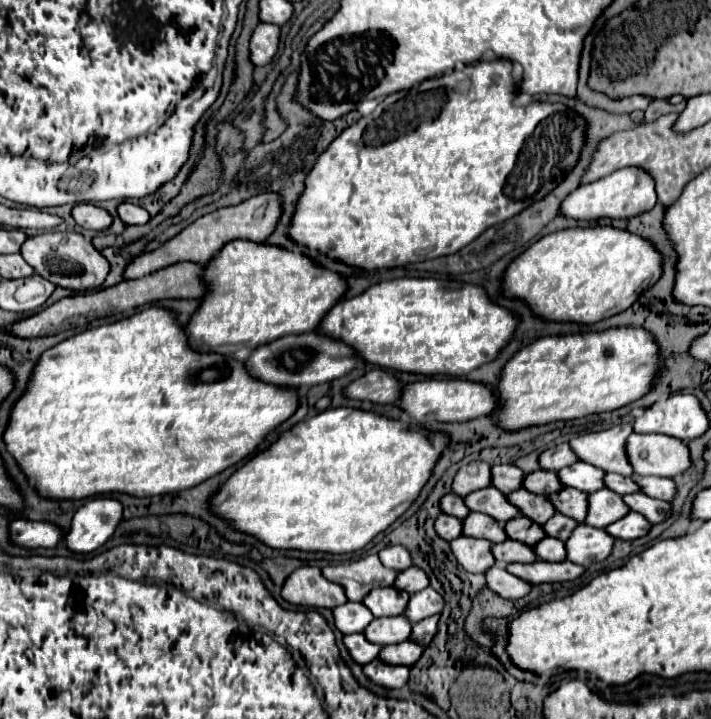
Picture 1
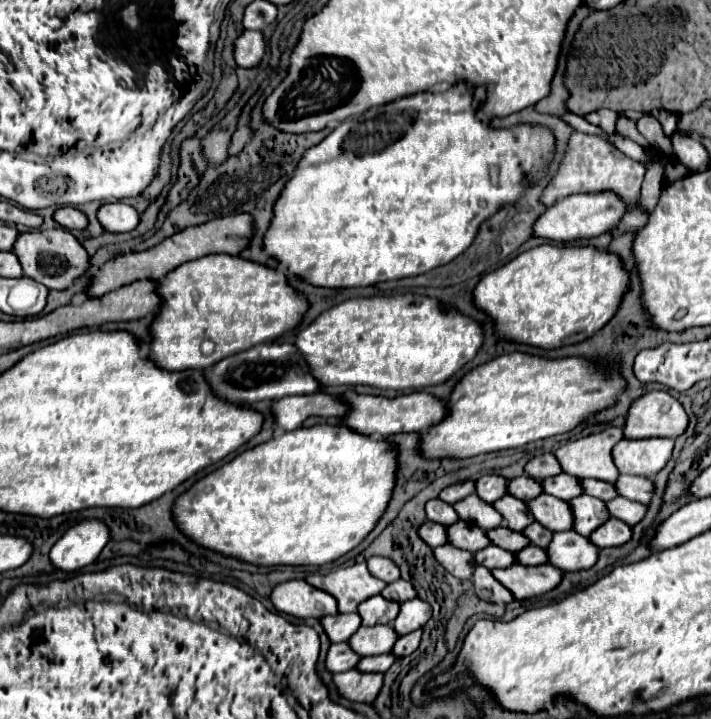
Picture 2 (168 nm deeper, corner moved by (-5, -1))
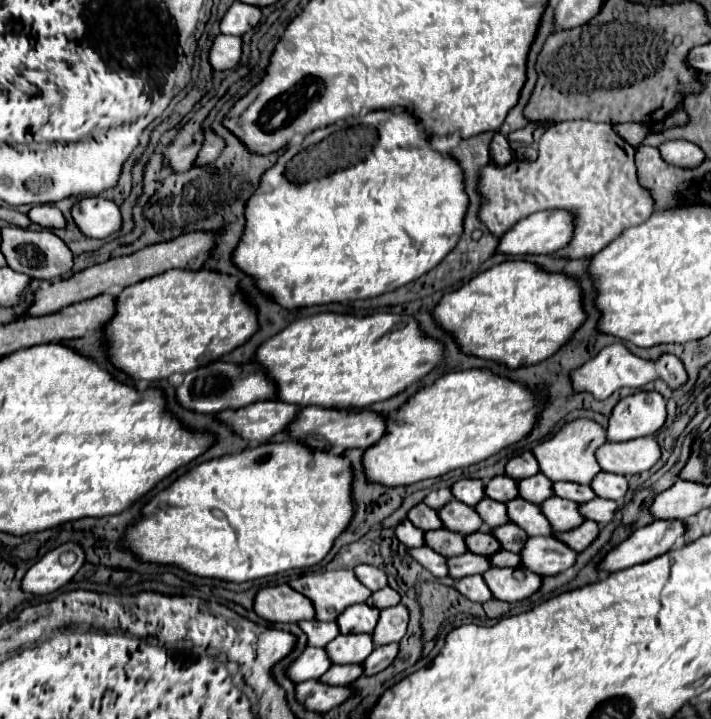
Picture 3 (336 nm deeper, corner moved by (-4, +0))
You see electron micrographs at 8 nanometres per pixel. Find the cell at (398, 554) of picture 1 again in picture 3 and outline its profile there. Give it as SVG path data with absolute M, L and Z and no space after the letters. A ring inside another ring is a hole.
M361 564L361 566L355 566L353 568L357 580L361 584L365 584L367 588L371 588L371 592L375 590L381 590L383 586L387 586L387 576L383 570L375 568L375 566L367 566L367 564Z

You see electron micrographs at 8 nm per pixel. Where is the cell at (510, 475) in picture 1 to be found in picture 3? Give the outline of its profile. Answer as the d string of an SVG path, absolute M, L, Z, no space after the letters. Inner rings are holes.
M457 480L451 486L451 492L455 496L455 500L463 502L463 504L477 504L485 494L483 494L483 482L481 480Z

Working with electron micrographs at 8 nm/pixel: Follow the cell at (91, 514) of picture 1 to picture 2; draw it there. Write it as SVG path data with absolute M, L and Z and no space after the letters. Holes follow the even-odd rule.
M84 519L68 529L52 547L50 561L56 569L78 571L98 559L104 545L110 541L110 527L100 519Z

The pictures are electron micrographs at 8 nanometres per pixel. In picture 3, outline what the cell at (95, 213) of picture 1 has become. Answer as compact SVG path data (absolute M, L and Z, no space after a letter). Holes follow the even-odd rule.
M33 206L27 212L27 216L31 222L39 224L41 228L63 228L65 226L65 218L55 206Z

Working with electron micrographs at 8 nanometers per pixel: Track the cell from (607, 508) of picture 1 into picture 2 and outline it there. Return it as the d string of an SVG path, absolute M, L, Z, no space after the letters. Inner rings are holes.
M580 495L580 497L572 499L570 505L574 511L574 531L578 531L580 535L588 537L588 533L592 533L592 529L598 529L600 525L604 525L604 521L610 519L606 503L596 497Z

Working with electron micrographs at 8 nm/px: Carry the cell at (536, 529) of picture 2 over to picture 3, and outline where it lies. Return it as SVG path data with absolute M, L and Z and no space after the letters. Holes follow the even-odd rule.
M507 522L507 524L499 526L499 528L491 528L487 532L493 534L499 540L501 548L509 550L509 552L519 552L523 548L525 540L527 540L527 534L519 526L511 524L511 522Z

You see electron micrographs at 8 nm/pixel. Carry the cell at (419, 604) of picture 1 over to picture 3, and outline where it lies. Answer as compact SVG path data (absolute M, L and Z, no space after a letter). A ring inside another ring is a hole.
M401 604L381 610L379 624L375 626L375 632L371 632L373 644L385 646L385 644L391 644L391 642L399 642L405 634L407 622L409 622L409 612Z

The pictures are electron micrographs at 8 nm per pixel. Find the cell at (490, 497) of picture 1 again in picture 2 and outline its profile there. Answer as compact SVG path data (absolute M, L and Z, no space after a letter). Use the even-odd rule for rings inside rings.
M476 493L458 501L454 507L456 507L460 519L474 523L482 529L494 529L494 527L502 525L502 517L500 517L500 513L496 513L496 509L492 509L492 503L480 501L480 497L476 497Z

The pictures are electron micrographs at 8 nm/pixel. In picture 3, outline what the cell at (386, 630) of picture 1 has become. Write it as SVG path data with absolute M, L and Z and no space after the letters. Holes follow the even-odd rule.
M347 634L337 636L325 646L331 664L363 664L371 654L373 640L369 634Z

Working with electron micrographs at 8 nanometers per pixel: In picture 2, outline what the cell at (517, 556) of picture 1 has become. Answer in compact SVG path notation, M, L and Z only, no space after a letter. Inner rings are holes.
M488 545L486 549L478 551L474 555L474 561L478 565L484 565L488 569L496 569L496 567L508 567L516 563L516 555L508 553L506 549L500 549L498 545Z

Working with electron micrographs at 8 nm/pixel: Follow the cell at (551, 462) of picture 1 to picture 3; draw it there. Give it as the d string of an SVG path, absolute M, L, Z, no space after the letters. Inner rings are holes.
M529 450L513 456L513 458L507 462L507 466L505 466L505 474L511 476L513 480L529 478L529 476L533 476L533 474L537 474L537 472L539 472L539 464L537 464L535 456L533 456Z

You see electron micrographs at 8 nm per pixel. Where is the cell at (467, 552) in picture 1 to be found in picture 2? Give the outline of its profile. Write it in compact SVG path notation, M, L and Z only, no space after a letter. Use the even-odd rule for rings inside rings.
M448 543L436 547L434 557L444 565L446 571L456 575L458 579L470 579L472 569L476 569L476 565L472 565L472 551L456 549L456 547L448 545Z

